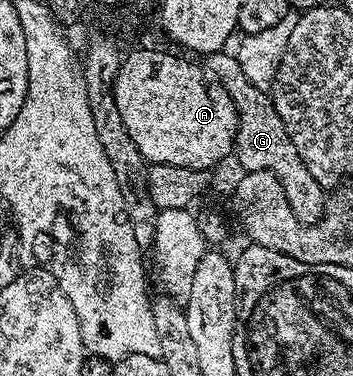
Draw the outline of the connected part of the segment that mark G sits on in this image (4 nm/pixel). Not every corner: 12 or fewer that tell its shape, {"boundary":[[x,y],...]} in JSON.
{"boundary":[[206,54],[206,72],[239,120],[233,157],[271,172],[300,220],[323,216],[309,173],[270,96],[238,56]]}

